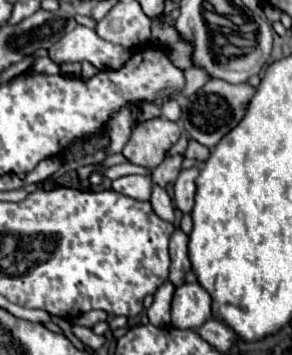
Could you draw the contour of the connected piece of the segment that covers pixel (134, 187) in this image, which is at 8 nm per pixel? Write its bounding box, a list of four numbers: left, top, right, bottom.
[112,175,154,201]

